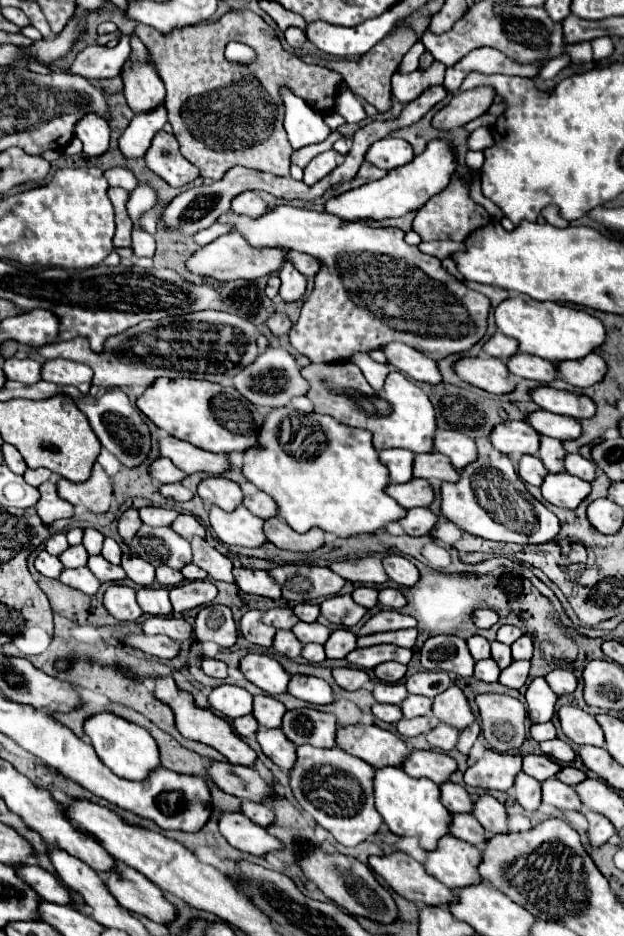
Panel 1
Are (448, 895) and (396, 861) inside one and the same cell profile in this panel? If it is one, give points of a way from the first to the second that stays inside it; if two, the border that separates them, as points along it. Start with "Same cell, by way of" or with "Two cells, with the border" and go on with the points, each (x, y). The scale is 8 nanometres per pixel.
Same cell, by way of (418, 883)

